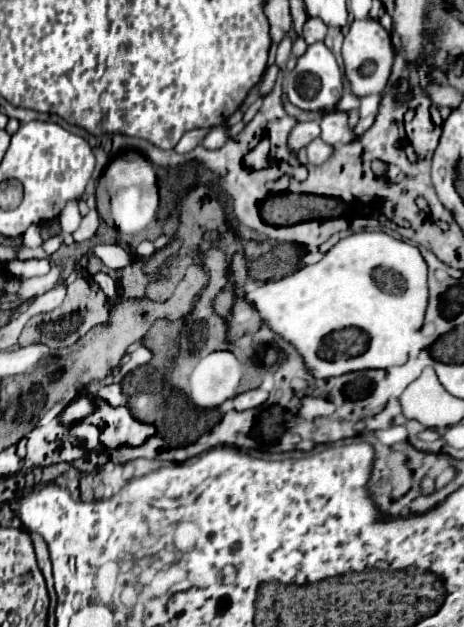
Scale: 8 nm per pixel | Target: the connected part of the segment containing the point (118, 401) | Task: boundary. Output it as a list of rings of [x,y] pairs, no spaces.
[[[112,383],[112,385],[102,387],[100,391],[96,391],[94,397],[96,397],[96,399],[106,399],[106,401],[112,403],[114,407],[126,403],[126,395],[122,393],[122,385],[120,385],[120,383]]]

